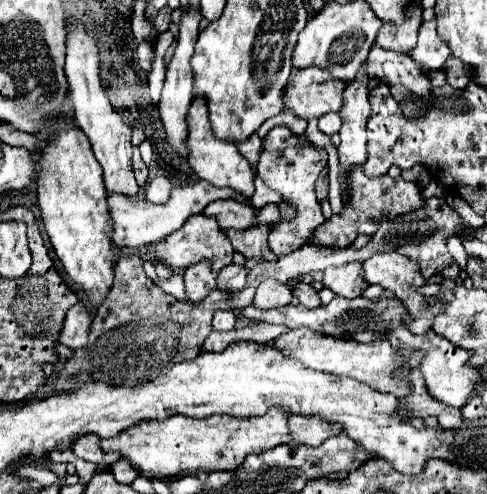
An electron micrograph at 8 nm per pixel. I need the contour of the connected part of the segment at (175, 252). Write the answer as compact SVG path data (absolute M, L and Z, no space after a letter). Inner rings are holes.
M204 214L192 216L180 230L170 234L164 242L156 244L154 250L156 250L158 260L168 264L174 270L182 270L182 268L188 268L188 266L198 264L202 260L210 260L212 262L212 270L216 274L224 266L230 266L232 264L232 256L234 256L234 248L232 248L228 236L222 232L222 228L218 228L218 222L214 218L208 218Z

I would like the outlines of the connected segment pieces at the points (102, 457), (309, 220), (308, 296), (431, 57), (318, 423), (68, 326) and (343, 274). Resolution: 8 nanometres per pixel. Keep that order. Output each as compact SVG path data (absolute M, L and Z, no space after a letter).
M84 434L84 436L80 436L80 438L72 444L72 450L74 450L74 454L76 454L78 458L88 460L88 462L94 462L94 464L102 464L102 462L104 462L111 465L121 458L118 453L108 455L102 452L102 448L100 448L98 442L100 442L100 436L96 436L96 434Z
M274 126L266 134L264 152L260 154L260 162L258 162L256 172L258 172L258 176L262 176L262 180L264 180L264 184L268 188L280 192L282 198L290 200L298 208L298 216L292 222L280 220L278 224L272 226L272 230L270 230L270 246L274 250L274 254L278 252L278 256L286 256L286 254L302 248L304 244L308 244L314 228L318 228L318 224L326 222L326 218L324 218L324 214L320 210L320 204L316 202L316 194L314 194L314 182L316 182L320 170L326 164L328 164L326 150L316 148L308 140L298 138L290 128Z
M300 284L294 294L298 296L300 304L304 304L306 308L318 308L320 306L320 296L318 296L318 290L308 286L308 284Z
M434 20L424 22L418 32L418 44L410 54L418 64L426 64L430 70L440 70L450 56L450 48L442 44L436 34Z
M292 414L288 418L288 426L290 426L290 436L292 436L292 444L290 448L298 448L298 446L320 446L326 438L336 436L342 432L342 428L334 428L334 424L326 424L322 420L318 420L316 416L296 416Z
M78 302L68 310L68 316L58 340L72 350L84 348L88 342L90 324L92 324L92 312L84 306L84 302Z
M350 262L344 266L332 266L324 270L324 284L336 296L354 298L362 296L362 292L370 286L362 276L362 262Z

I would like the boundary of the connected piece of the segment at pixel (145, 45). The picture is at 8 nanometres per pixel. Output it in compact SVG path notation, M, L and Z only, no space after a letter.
M144 40L138 44L138 64L144 72L152 70L152 60L154 60L154 48L152 40Z

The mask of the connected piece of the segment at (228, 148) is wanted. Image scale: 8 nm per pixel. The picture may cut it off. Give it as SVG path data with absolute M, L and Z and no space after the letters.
M194 100L192 106L190 106L186 144L190 148L190 156L188 156L190 162L188 164L200 180L206 180L208 184L212 184L216 188L232 188L234 192L242 194L244 198L252 198L252 194L254 194L254 174L252 174L250 162L238 152L238 148L234 144L218 140L214 136L210 122L208 122L208 108L206 108L204 100Z

